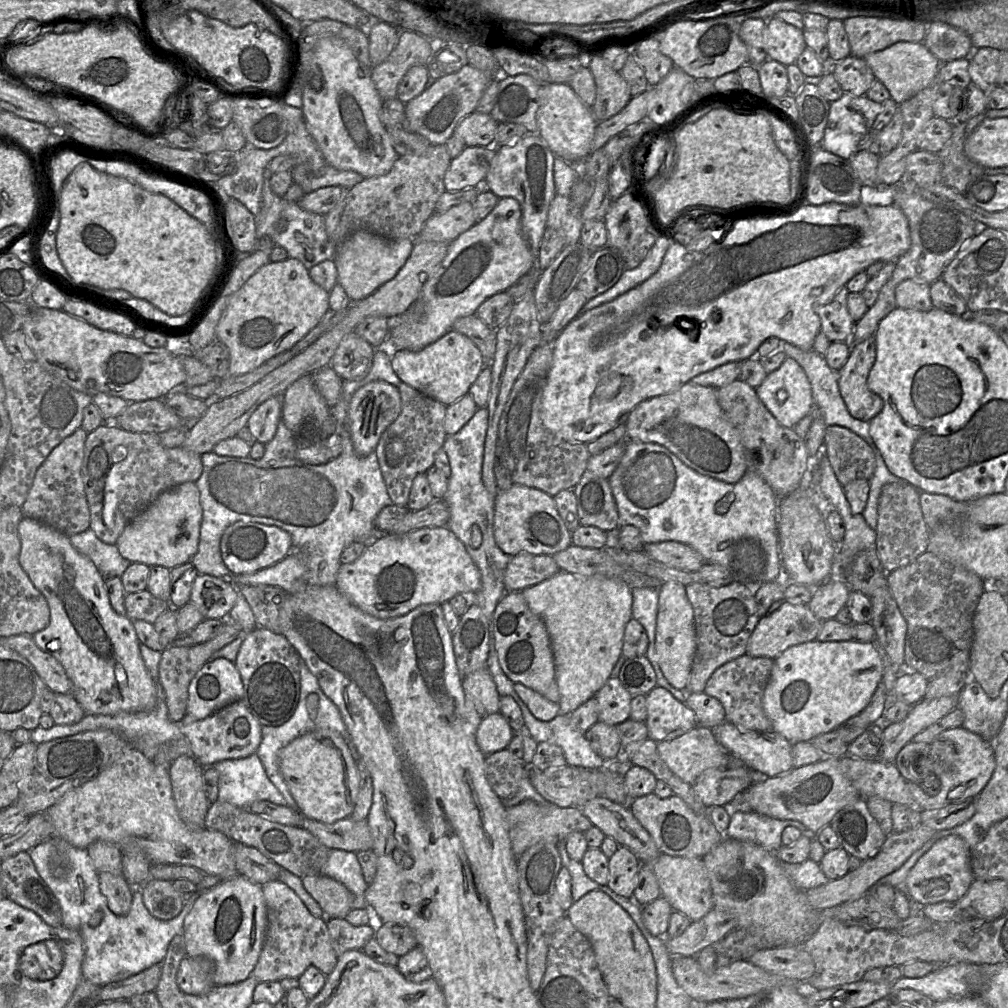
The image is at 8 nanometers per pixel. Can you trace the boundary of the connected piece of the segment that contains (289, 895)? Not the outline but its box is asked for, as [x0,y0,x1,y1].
[252,880,338,983]

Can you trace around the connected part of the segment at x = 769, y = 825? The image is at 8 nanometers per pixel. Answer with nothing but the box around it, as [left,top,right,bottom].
[724,812,807,852]

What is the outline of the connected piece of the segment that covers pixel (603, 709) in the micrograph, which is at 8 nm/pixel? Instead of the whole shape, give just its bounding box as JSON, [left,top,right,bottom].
[594,677,632,726]

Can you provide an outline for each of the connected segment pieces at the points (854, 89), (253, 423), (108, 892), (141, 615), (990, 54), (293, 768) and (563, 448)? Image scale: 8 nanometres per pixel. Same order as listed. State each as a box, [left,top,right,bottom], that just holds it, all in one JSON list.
[[828,55,876,96],[247,395,282,444],[98,872,135,915],[124,589,169,624],[969,47,1001,92],[279,729,359,824],[498,343,591,496]]

